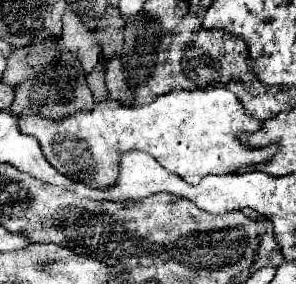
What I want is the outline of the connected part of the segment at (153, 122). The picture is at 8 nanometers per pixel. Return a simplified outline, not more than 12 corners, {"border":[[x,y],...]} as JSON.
{"border":[[225,88],[21,116],[51,166],[107,188],[141,150],[197,184],[269,160]]}

